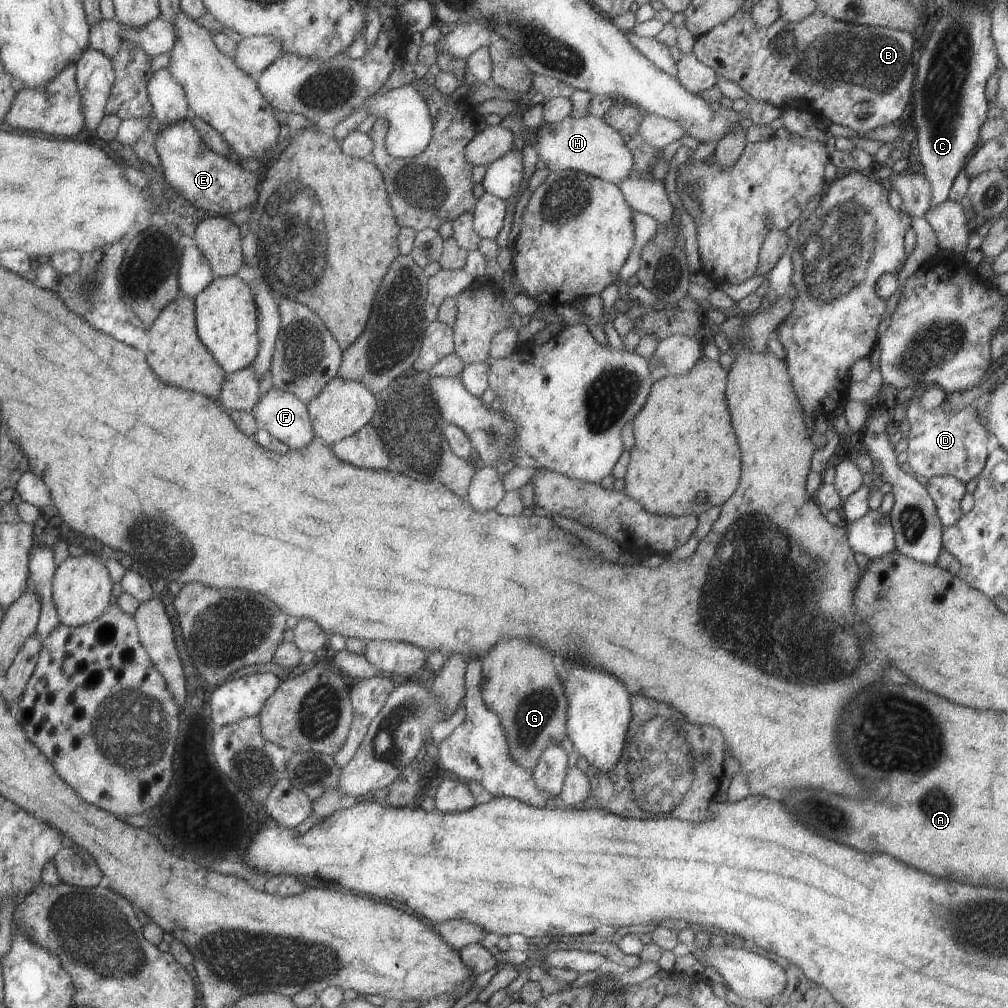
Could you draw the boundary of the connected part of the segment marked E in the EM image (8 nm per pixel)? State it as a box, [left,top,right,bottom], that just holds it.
[149,114,261,217]

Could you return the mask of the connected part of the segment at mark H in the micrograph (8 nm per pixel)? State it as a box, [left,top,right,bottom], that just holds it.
[530,114,632,184]

